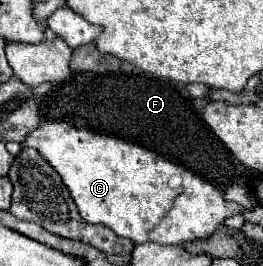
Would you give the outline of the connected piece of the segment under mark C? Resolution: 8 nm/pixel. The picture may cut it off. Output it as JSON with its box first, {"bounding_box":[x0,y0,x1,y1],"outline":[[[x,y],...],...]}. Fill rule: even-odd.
{"bounding_box":[21,121,243,245],"outline":[[[45,121],[25,137],[21,147],[39,151],[39,155],[57,171],[87,223],[103,223],[119,237],[125,237],[133,243],[153,241],[161,245],[181,245],[185,241],[205,239],[213,235],[225,217],[243,211],[241,205],[225,201],[223,191],[203,181],[199,175],[187,171],[185,167],[167,161],[159,153],[117,137],[73,127],[67,121]]]}

